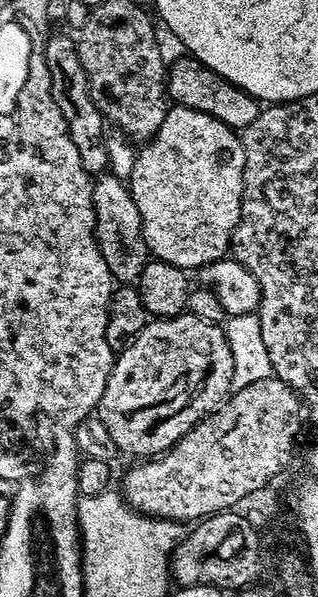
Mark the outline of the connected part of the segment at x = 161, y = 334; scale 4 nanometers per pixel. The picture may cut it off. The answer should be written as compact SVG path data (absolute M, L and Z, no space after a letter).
M190 314L182 316L164 316L162 318L152 319L146 326L145 330L141 330L141 334L137 334L137 338L126 348L122 349L115 357L115 365L111 368L109 374L109 382L105 382L105 394L101 394L99 399L99 407L97 415L101 422L105 422L105 430L109 430L109 434L113 437L113 442L119 447L120 453L125 457L139 456L135 458L154 458L162 456L164 452L175 447L175 443L196 424L198 420L204 420L210 412L214 412L228 396L231 395L233 389L233 350L227 341L227 333L218 323L202 320Z

